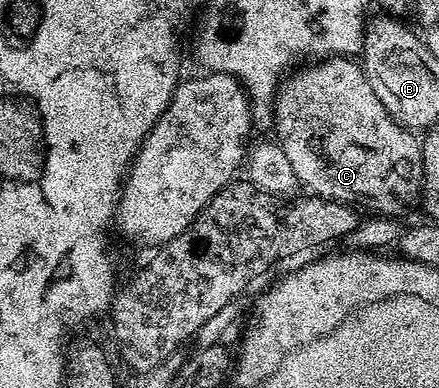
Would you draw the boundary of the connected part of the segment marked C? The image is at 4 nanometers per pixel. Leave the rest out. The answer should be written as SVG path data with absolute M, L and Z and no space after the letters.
M328 57L303 66L292 70L280 82L273 100L273 128L279 134L277 142L289 165L293 165L293 173L297 173L300 184L320 199L368 207L376 216L399 217L414 203L416 206L423 190L420 140L414 139L411 136L414 134L404 129L387 112L385 105L381 105L381 97L373 93L373 85L369 85L362 66L351 57Z

